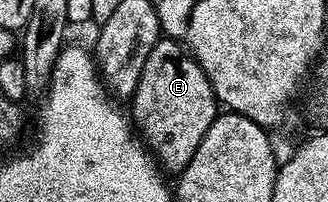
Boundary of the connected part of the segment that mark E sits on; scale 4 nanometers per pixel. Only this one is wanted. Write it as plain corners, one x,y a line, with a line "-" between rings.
166,36
149,52
129,105
134,129
164,171
186,168
217,117
217,99
205,72
178,42

